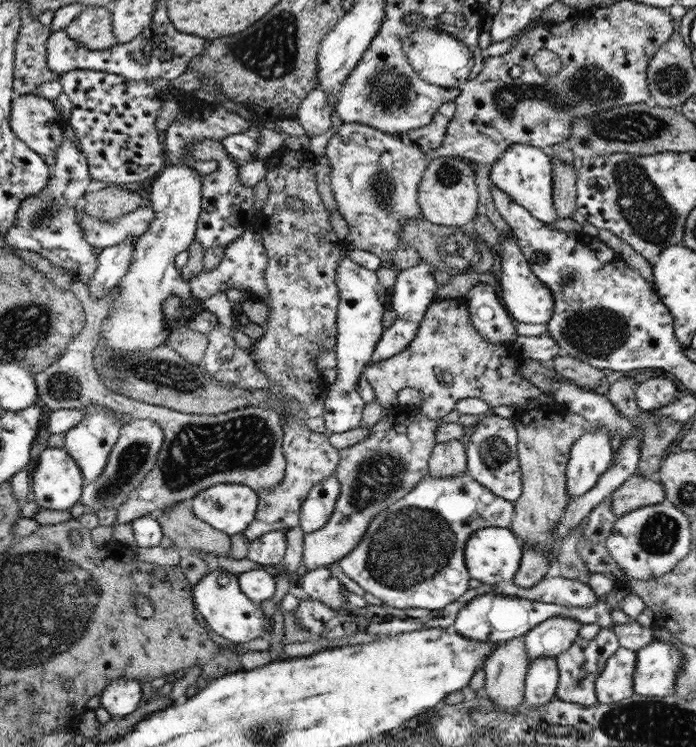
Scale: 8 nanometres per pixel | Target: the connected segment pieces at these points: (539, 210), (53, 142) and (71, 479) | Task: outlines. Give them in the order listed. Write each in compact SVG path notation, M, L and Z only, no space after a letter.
M512 144L490 166L489 177L492 185L508 193L538 220L550 224L558 219L553 204L552 159L544 149L527 144Z
M34 93L15 95L11 103L11 129L43 158L62 146L64 128L52 100Z
M47 447L32 466L32 491L35 504L46 510L69 510L82 500L86 482L75 457L64 448Z

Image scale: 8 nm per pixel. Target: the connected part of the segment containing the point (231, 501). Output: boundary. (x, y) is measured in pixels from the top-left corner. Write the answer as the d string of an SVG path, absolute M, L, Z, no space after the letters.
M220 485L194 496L192 511L215 530L242 535L255 518L258 501L258 494L247 485Z

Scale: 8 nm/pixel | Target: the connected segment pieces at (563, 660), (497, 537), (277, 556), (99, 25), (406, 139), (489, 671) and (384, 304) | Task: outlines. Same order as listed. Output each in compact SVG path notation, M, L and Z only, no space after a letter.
M600 628L599 633L592 640L576 640L568 650L562 651L556 662L559 668L559 680L555 694L560 700L584 706L598 703L596 698L596 678L603 671L606 660L619 649L620 643L616 633L611 628Z
M482 528L474 532L465 545L465 563L471 578L484 584L512 582L523 556L522 542L509 528Z
M272 530L249 544L248 560L266 566L280 564L287 548L285 532Z
M104 7L84 8L65 32L76 45L90 51L104 51L118 43L111 13Z
M455 102L442 104L434 114L433 122L428 127L423 127L408 133L402 134L402 143L416 145L425 153L430 149L436 149L444 141L447 134L448 124L452 121L455 113Z
M522 639L509 641L505 646L498 646L484 660L485 687L482 693L488 696L488 700L498 704L502 712L516 714L518 706L522 704L522 700L525 700L525 678L529 662Z
M343 256L339 265L338 285L340 296L338 312L338 335L335 352L337 356L337 377L327 391L324 420L329 433L339 433L360 426L364 399L358 393L358 378L361 370L371 361L372 353L377 347L383 333L382 315L390 307L392 290L378 282L377 275L355 264L348 256Z

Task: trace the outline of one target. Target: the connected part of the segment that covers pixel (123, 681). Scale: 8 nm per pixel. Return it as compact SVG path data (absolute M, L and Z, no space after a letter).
M128 677L112 679L100 695L102 708L105 708L112 718L122 719L134 712L142 700L142 684Z

